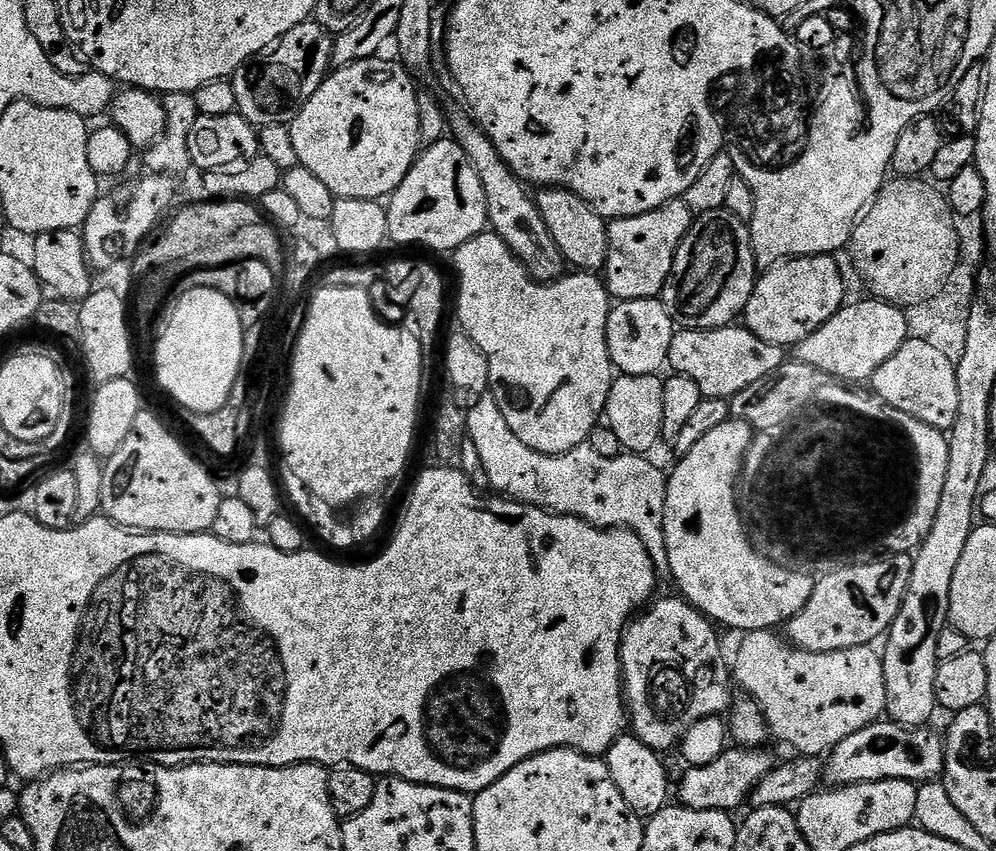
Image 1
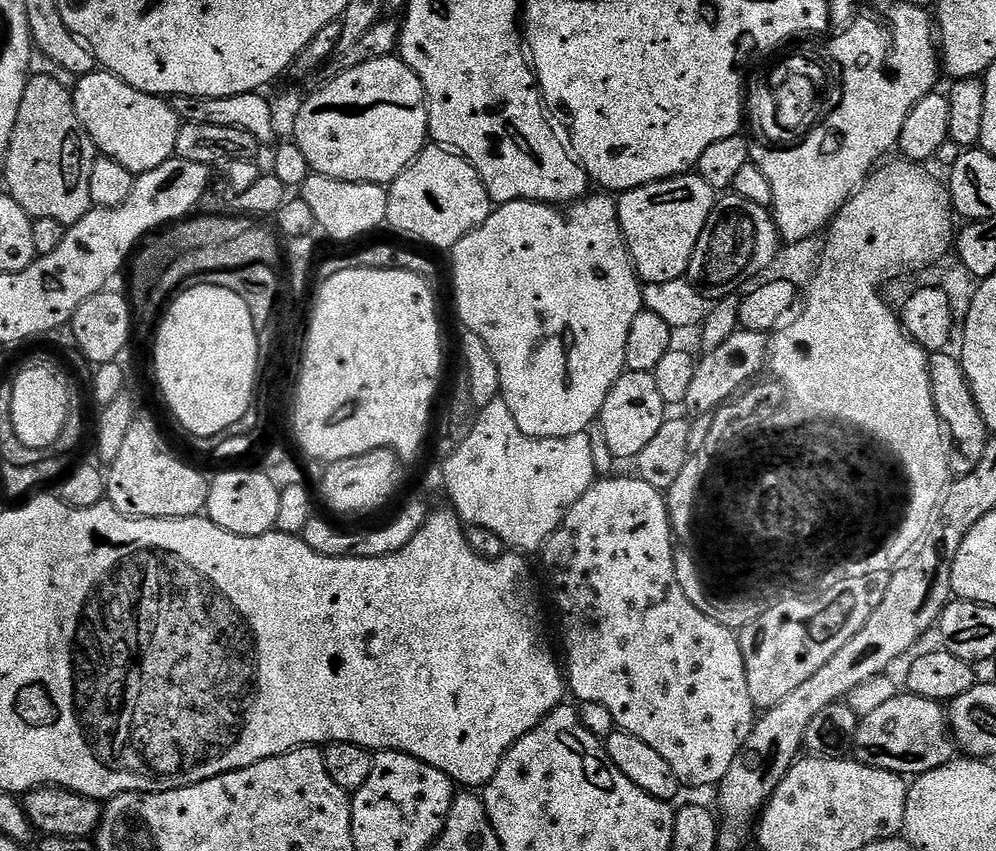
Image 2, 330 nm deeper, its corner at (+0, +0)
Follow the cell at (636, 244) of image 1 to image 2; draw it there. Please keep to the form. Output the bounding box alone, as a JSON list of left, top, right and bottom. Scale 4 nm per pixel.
[616,174,718,285]

